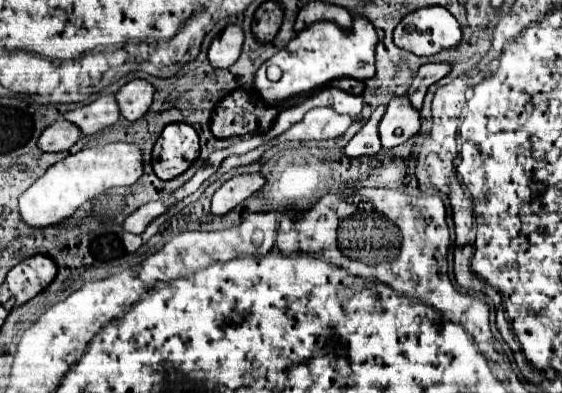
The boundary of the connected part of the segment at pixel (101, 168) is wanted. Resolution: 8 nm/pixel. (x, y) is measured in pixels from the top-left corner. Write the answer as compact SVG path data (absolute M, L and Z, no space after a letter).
M106 143L102 147L86 147L64 161L54 163L32 187L20 195L20 215L30 227L48 227L70 217L84 201L94 199L106 189L134 185L142 175L142 151L136 143Z

